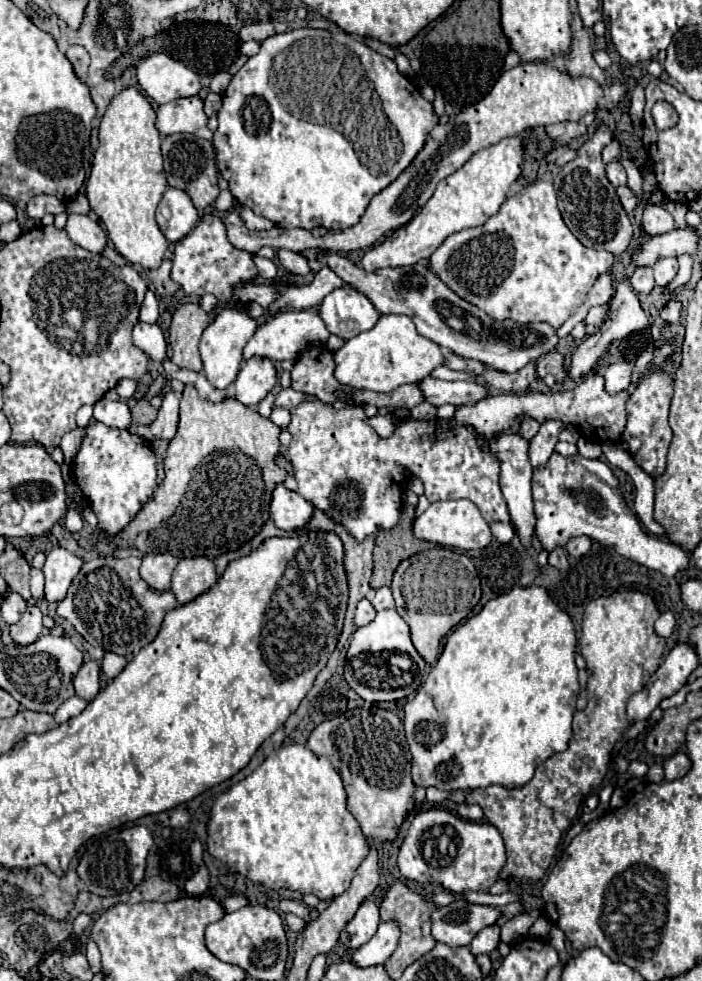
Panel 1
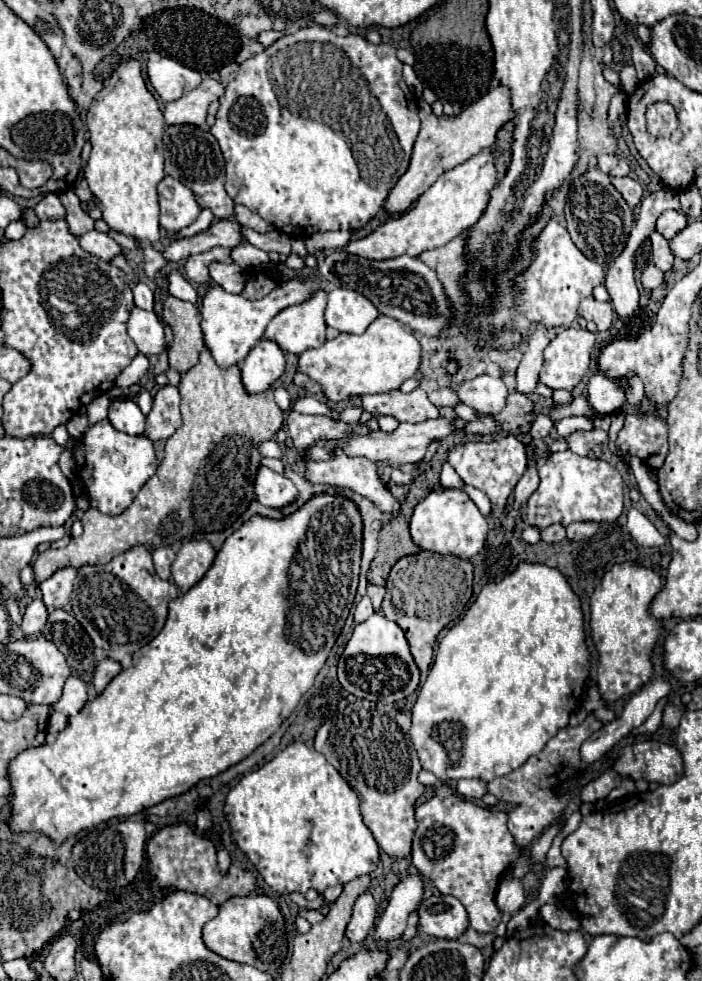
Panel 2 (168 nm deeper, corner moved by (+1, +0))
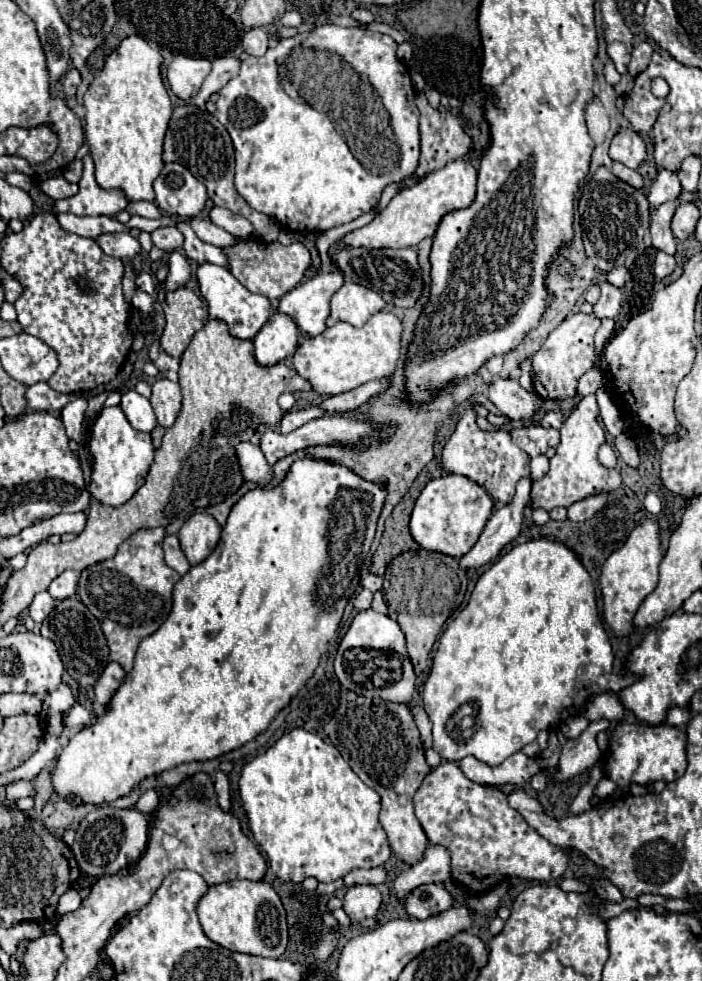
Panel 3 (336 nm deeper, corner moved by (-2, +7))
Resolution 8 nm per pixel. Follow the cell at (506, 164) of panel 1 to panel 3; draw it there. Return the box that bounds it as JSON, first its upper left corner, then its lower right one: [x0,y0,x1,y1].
[341,160,477,248]

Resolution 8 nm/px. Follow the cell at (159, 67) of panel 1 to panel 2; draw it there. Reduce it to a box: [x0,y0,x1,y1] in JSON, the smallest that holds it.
[148,57,202,101]

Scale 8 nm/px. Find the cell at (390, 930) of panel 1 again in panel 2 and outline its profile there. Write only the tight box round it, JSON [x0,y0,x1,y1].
[372,875,424,945]

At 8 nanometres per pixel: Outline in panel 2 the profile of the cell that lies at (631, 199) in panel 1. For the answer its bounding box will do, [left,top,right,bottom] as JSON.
[612,177,644,207]

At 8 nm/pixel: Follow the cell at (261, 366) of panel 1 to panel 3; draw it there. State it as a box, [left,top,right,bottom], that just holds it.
[253,310,299,366]

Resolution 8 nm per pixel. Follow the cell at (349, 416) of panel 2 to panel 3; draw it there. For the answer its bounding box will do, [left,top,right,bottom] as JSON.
[279,406,323,434]

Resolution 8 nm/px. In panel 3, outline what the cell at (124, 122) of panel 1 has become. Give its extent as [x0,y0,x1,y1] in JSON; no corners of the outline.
[85,36,173,200]

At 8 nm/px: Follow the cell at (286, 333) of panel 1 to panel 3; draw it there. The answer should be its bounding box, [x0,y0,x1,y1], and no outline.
[279,270,345,336]

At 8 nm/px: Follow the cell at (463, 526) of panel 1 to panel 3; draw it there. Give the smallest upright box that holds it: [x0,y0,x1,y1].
[409,474,493,558]

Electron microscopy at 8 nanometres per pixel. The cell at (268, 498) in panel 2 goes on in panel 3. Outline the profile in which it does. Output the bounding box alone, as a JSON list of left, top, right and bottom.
[235,442,271,486]

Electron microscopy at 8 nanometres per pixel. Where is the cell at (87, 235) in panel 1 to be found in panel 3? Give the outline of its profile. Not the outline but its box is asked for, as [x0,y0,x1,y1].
[97,234,141,260]

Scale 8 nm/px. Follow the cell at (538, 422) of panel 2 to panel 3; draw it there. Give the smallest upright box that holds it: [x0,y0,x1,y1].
[539,412,563,428]

